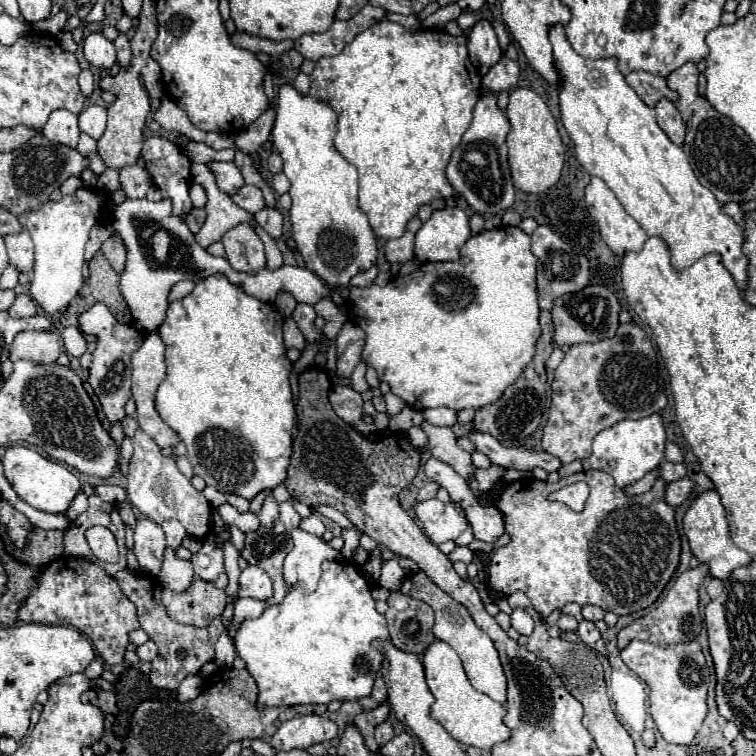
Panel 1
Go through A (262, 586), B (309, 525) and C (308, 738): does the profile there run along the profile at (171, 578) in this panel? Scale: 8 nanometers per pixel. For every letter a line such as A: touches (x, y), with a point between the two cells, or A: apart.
A: apart
B: apart
C: apart

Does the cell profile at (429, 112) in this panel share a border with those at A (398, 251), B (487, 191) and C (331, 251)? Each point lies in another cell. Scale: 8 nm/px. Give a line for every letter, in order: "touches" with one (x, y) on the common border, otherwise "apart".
A: touches (396, 237)
B: touches (456, 147)
C: touches (347, 161)

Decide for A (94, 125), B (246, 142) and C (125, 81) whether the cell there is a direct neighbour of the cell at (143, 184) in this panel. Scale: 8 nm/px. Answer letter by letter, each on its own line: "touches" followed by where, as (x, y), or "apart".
A: apart
B: apart
C: touches (128, 165)

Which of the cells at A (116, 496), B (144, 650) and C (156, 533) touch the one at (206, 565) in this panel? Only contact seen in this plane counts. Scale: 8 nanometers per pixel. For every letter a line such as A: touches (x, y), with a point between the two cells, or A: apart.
A: apart
B: apart
C: apart

